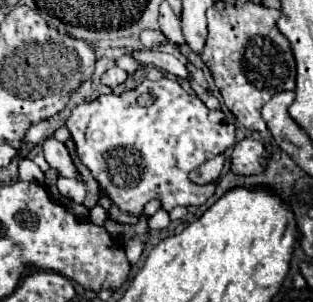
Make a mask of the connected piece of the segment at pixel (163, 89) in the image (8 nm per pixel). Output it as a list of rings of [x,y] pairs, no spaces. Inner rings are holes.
[[[163,78],[163,80],[159,80],[159,82],[151,82],[151,80],[143,80],[135,90],[131,90],[131,92],[123,92],[123,94],[101,94],[99,98],[95,98],[95,100],[91,100],[91,102],[83,102],[83,104],[79,104],[73,112],[71,112],[71,116],[69,116],[69,120],[67,120],[67,128],[69,128],[69,132],[71,132],[71,138],[73,138],[73,142],[75,142],[75,148],[77,148],[77,156],[79,156],[79,160],[89,168],[89,172],[93,174],[93,178],[99,182],[99,186],[101,186],[101,190],[105,190],[107,194],[109,194],[109,198],[123,210],[123,212],[129,212],[129,214],[135,214],[135,216],[141,216],[141,210],[143,210],[143,206],[151,200],[151,198],[157,198],[161,204],[163,204],[163,210],[167,210],[167,212],[171,212],[175,206],[201,206],[201,204],[205,204],[207,202],[207,198],[211,198],[211,194],[215,192],[215,182],[209,182],[209,184],[195,184],[195,182],[191,182],[189,178],[187,178],[187,174],[191,172],[191,170],[195,170],[195,168],[199,168],[201,164],[205,164],[207,160],[211,160],[211,158],[215,158],[217,154],[221,154],[221,152],[225,152],[229,146],[233,146],[235,144],[235,124],[233,124],[233,120],[229,120],[221,110],[209,110],[197,96],[191,96],[191,94],[187,94],[183,88],[181,88],[181,84],[177,82],[177,80],[171,80],[171,78]],[[143,92],[151,92],[153,96],[155,96],[155,102],[151,104],[151,106],[147,106],[147,108],[143,108],[143,106],[139,106],[137,104],[137,98],[143,94]]]

